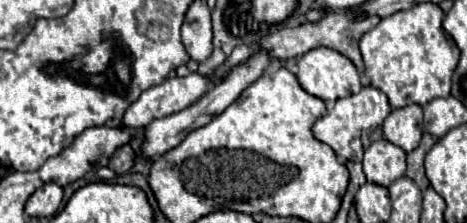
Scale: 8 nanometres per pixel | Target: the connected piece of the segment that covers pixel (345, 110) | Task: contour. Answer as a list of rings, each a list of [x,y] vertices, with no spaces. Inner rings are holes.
[[[365,86],[359,94],[353,94],[353,96],[347,96],[347,98],[341,98],[335,102],[333,110],[329,110],[323,118],[319,118],[315,124],[313,124],[313,136],[331,146],[335,154],[347,158],[347,160],[355,160],[359,162],[357,158],[357,152],[353,150],[353,140],[361,140],[361,146],[363,146],[363,140],[369,140],[369,142],[375,142],[383,136],[383,120],[389,116],[391,112],[391,106],[389,106],[389,100],[387,96],[373,88],[373,86]]]

